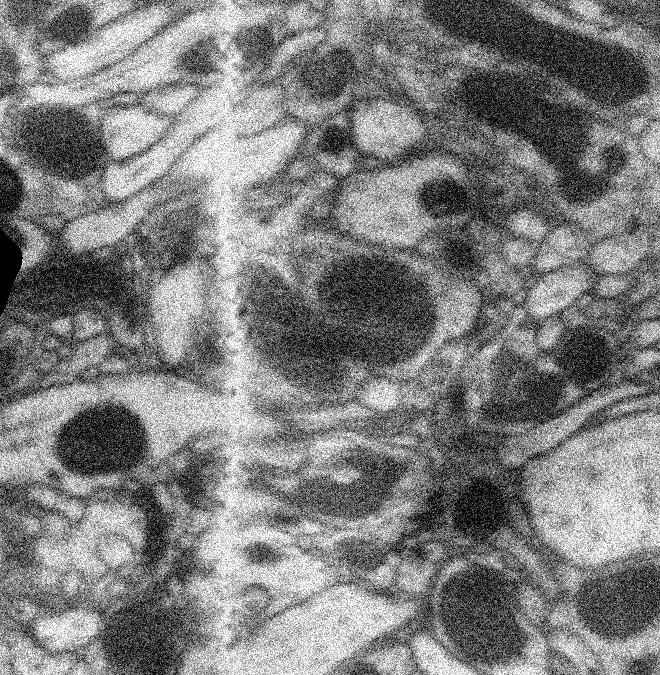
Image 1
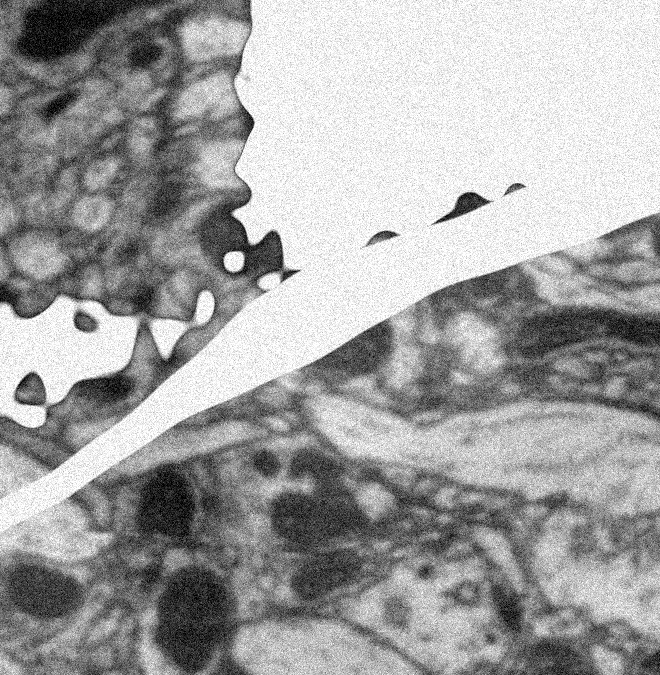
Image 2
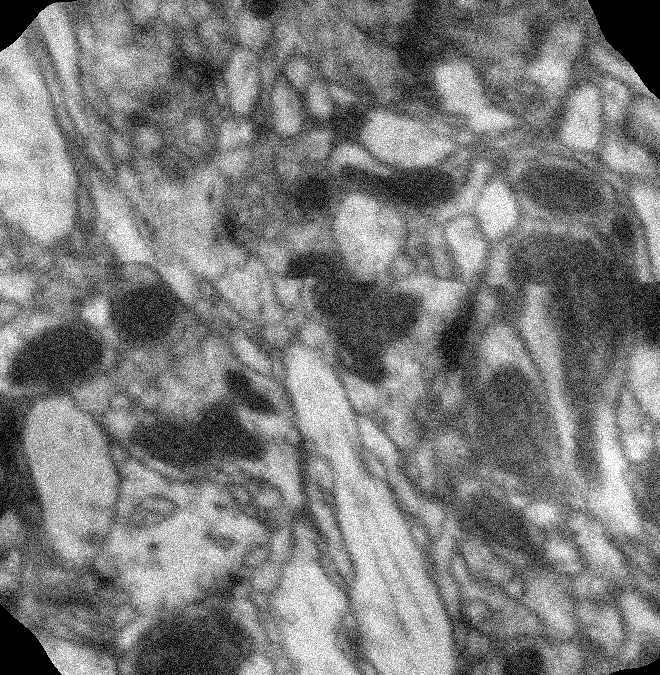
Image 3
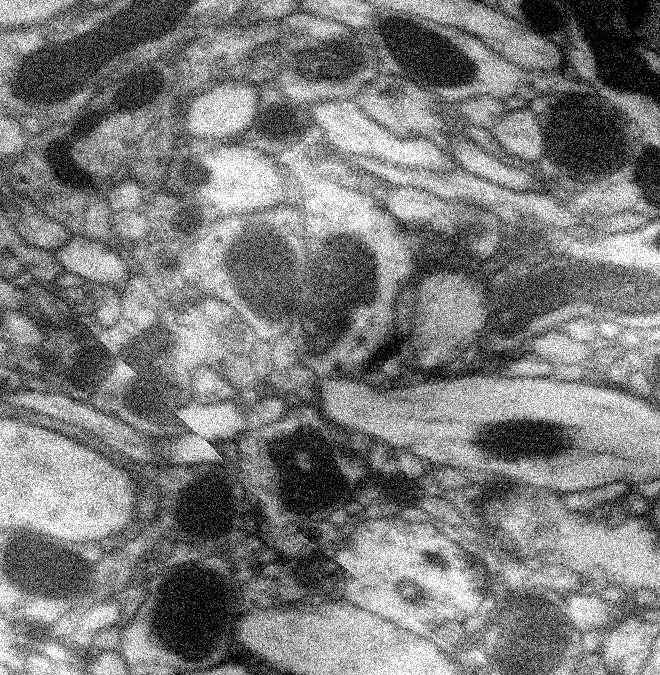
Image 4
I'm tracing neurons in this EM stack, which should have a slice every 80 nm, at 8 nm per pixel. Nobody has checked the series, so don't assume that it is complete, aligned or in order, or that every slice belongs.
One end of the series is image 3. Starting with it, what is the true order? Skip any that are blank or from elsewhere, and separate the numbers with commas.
3, 2, 4, 1

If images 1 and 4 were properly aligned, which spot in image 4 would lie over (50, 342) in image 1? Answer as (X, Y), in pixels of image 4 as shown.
(617, 345)

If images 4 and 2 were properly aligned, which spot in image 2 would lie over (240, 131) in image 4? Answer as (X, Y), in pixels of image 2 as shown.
(238, 115)

